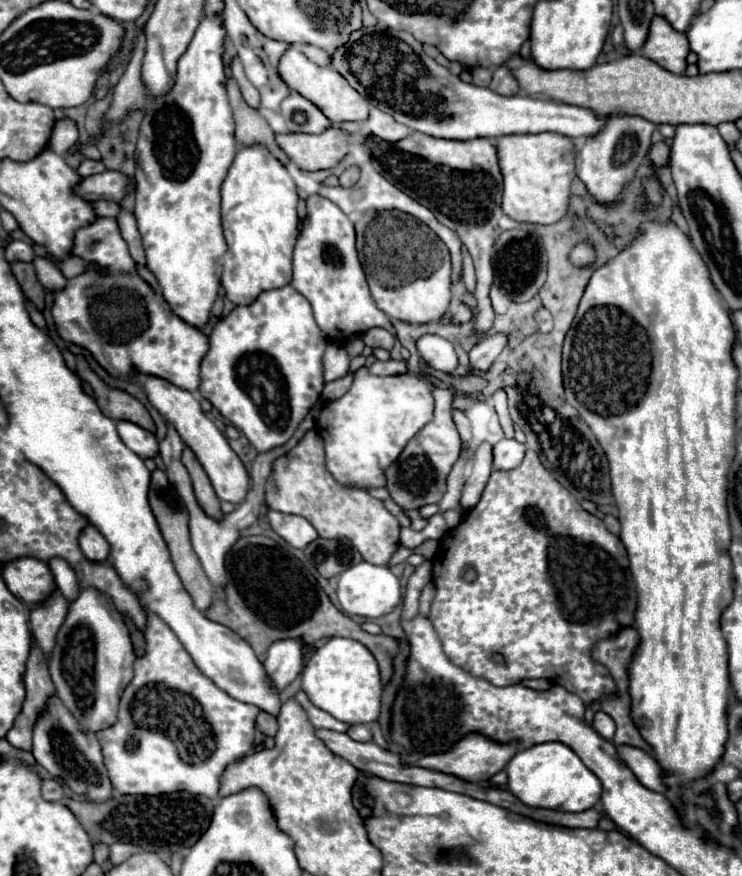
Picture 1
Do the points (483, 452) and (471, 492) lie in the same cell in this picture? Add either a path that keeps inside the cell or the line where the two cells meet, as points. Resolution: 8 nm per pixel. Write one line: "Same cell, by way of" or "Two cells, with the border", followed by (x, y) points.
Same cell, by way of (479, 472)

